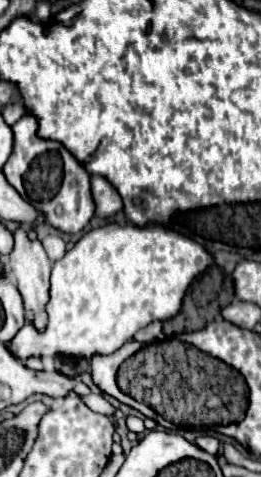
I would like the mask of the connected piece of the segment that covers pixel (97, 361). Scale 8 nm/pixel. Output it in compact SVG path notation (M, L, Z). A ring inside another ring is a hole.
M129 340L127 344L123 344L123 346L121 346L117 352L113 352L113 354L107 354L107 356L103 356L103 354L91 356L89 364L91 364L93 382L95 382L105 394L109 394L109 396L113 396L113 398L119 400L119 402L127 404L127 406L131 406L131 408L135 408L135 410L139 410L139 412L145 414L147 418L153 418L157 424L172 429L173 425L169 424L170 422L167 422L163 416L159 416L159 414L157 414L155 410L151 410L147 404L137 402L137 400L127 396L127 394L123 394L117 385L116 374L123 360L127 360L131 354L135 354L142 346L143 345L137 342L137 340Z

